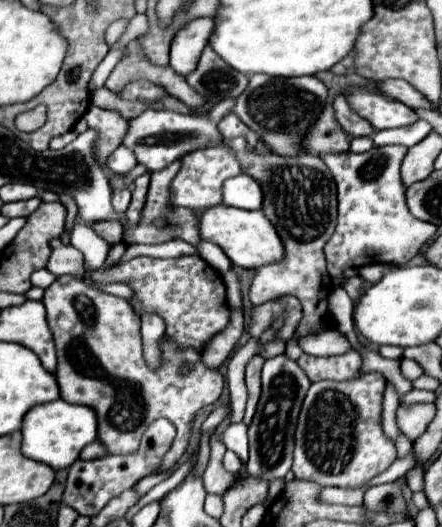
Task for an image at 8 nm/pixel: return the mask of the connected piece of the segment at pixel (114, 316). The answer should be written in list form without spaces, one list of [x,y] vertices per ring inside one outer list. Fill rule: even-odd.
[[[69,276],[57,278],[43,296],[43,304],[47,308],[47,324],[53,330],[53,342],[57,348],[57,384],[61,390],[61,398],[71,404],[83,404],[97,412],[97,440],[107,448],[109,454],[135,454],[137,452],[137,440],[139,430],[145,428],[145,424],[153,422],[153,418],[167,418],[177,426],[177,448],[165,456],[159,464],[157,472],[165,472],[173,468],[179,458],[185,454],[189,440],[191,440],[191,422],[201,406],[213,404],[223,390],[223,376],[219,370],[211,370],[205,364],[201,364],[197,350],[181,348],[179,344],[167,340],[165,336],[159,340],[161,350],[161,366],[155,370],[145,362],[143,356],[143,338],[141,338],[141,320],[133,306],[117,296],[103,294],[91,286],[87,286],[83,280],[75,280]],[[189,362],[193,364],[191,374],[179,376],[179,364]]]

